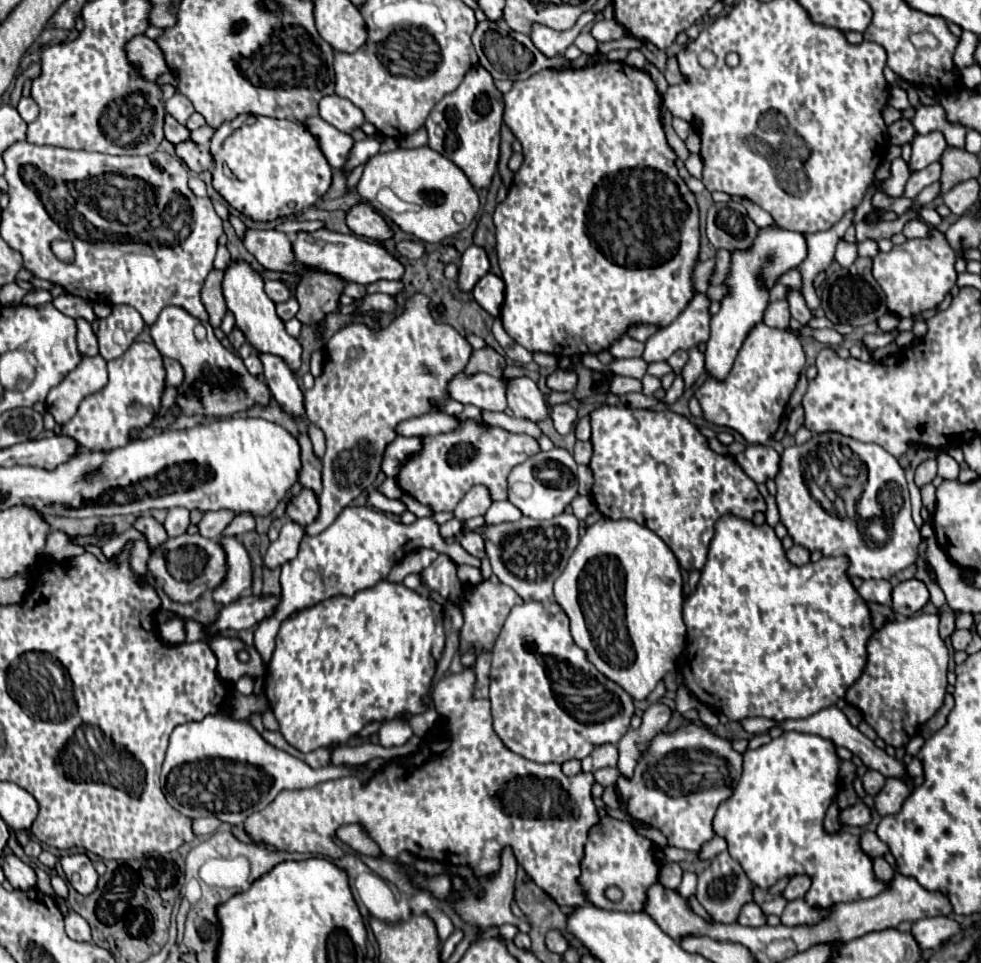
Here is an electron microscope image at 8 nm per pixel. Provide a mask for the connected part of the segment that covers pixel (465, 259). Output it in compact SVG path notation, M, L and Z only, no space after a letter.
M471 245L463 257L461 257L461 267L459 267L459 287L463 291L471 291L473 285L489 271L489 259L483 247Z

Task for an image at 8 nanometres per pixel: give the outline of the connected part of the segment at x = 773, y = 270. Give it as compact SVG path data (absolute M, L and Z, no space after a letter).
M769 225L757 231L757 237L749 249L731 251L731 267L723 285L727 293L721 299L719 311L711 317L711 337L705 349L705 369L717 379L725 379L733 367L737 351L741 349L747 333L763 321L769 305L769 289L789 269L797 269L807 257L807 241L803 233L787 231L779 225Z

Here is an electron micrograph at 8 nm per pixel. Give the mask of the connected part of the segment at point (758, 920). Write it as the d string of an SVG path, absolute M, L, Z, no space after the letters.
M745 903L739 911L739 919L741 925L749 925L749 927L761 927L765 923L765 915L759 909L757 903Z

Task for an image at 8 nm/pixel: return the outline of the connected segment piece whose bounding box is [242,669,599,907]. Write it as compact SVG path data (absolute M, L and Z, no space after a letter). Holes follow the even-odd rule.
M471 669L443 677L435 685L435 707L441 715L441 725L449 729L449 737L427 737L419 755L389 761L367 785L355 775L347 775L313 789L282 791L275 801L242 824L249 837L281 851L339 859L343 849L335 841L335 831L341 825L363 823L371 839L379 843L383 855L389 859L395 859L401 851L409 851L419 859L469 865L477 875L493 875L497 871L499 851L511 845L517 863L557 905L589 905L579 891L571 891L571 883L579 875L579 859L583 859L587 831L599 819L591 799L593 775L579 773L565 777L557 763L539 765L509 751L491 727L489 699L473 699L473 685L475 673ZM517 777L559 781L567 793L571 815L525 817L503 807L499 793Z

